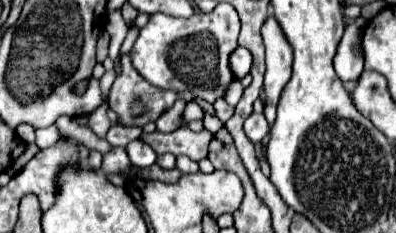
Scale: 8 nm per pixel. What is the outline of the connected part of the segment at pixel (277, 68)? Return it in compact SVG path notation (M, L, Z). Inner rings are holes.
M273 16L267 18L265 26L261 28L261 36L265 42L265 62L267 62L267 72L265 72L265 118L269 124L275 122L275 110L277 102L281 98L281 90L287 86L291 78L291 62L293 62L293 50L277 24Z

